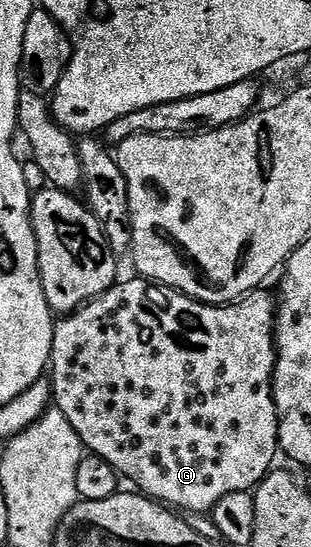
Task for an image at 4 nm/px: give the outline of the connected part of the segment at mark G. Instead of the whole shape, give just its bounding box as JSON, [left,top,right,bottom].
[48,277,280,513]

